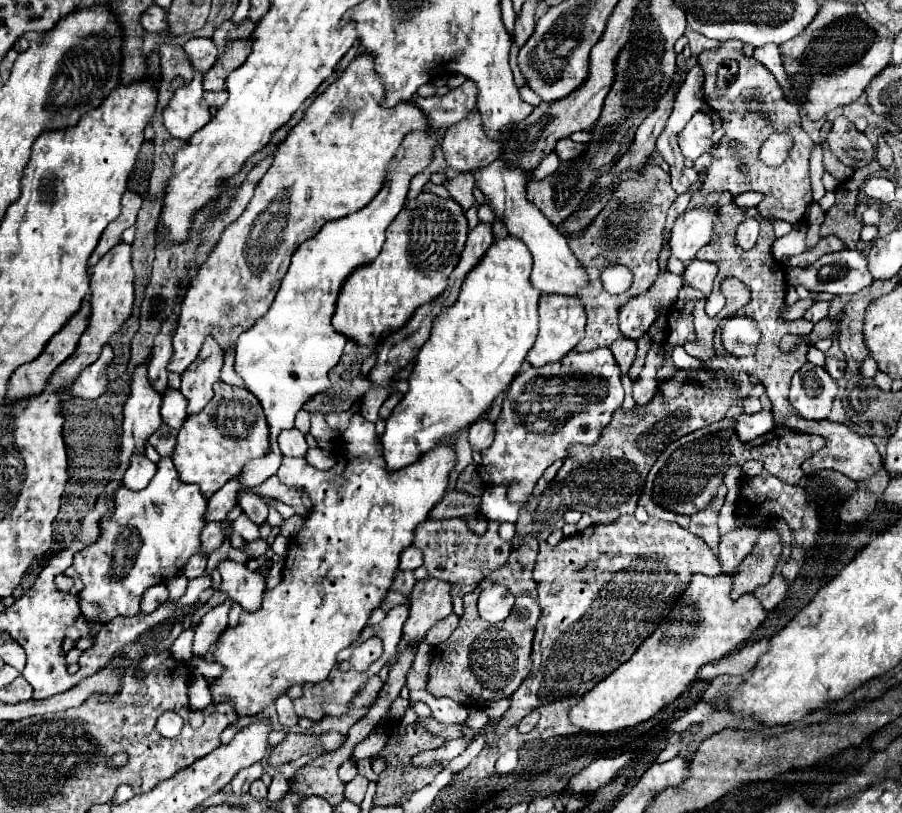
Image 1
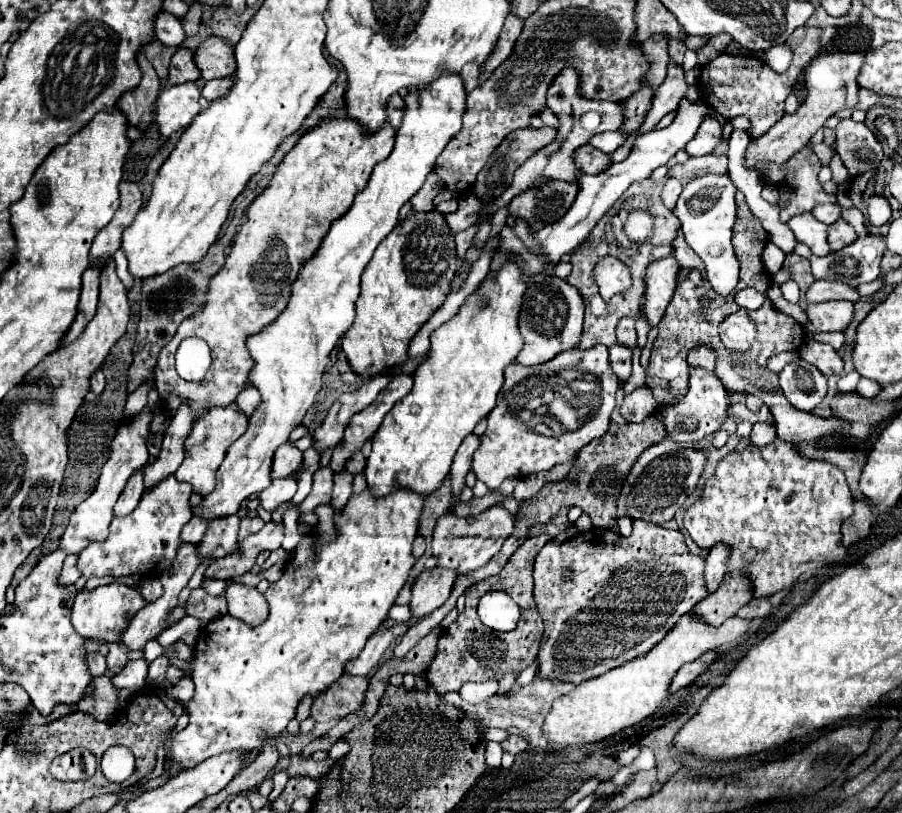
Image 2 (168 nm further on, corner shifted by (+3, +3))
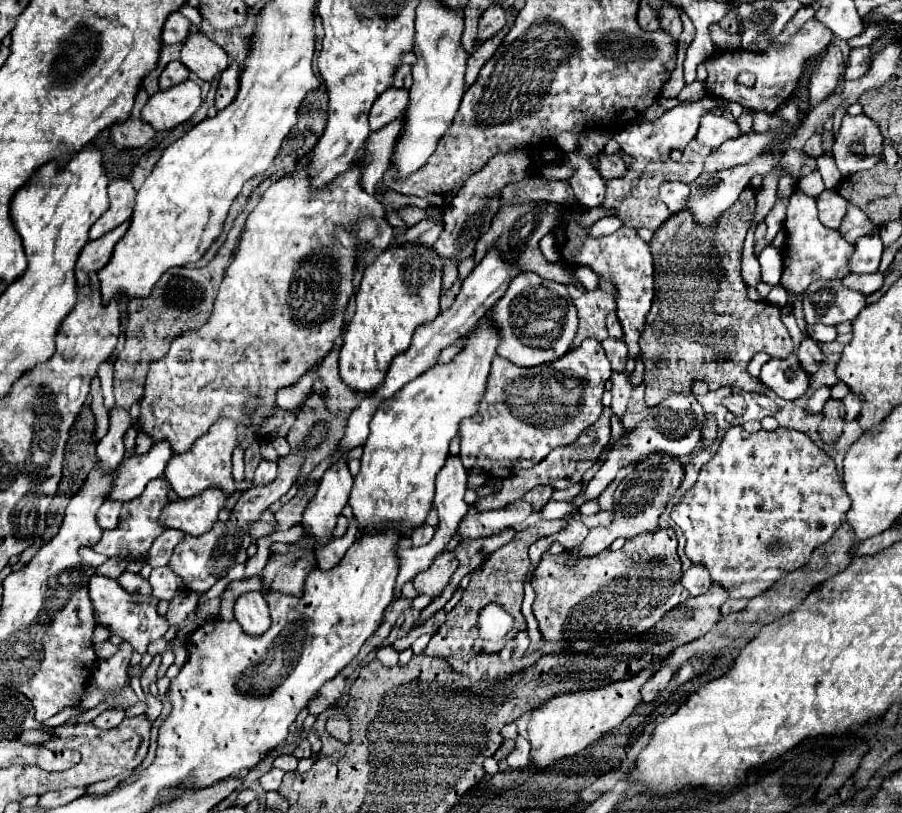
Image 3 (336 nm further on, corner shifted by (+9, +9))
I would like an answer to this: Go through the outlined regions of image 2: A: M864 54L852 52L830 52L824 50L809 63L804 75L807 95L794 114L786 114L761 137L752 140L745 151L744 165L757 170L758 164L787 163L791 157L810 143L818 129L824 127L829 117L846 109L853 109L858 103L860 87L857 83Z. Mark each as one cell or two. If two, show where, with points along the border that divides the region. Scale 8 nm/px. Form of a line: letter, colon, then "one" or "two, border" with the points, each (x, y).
A: one

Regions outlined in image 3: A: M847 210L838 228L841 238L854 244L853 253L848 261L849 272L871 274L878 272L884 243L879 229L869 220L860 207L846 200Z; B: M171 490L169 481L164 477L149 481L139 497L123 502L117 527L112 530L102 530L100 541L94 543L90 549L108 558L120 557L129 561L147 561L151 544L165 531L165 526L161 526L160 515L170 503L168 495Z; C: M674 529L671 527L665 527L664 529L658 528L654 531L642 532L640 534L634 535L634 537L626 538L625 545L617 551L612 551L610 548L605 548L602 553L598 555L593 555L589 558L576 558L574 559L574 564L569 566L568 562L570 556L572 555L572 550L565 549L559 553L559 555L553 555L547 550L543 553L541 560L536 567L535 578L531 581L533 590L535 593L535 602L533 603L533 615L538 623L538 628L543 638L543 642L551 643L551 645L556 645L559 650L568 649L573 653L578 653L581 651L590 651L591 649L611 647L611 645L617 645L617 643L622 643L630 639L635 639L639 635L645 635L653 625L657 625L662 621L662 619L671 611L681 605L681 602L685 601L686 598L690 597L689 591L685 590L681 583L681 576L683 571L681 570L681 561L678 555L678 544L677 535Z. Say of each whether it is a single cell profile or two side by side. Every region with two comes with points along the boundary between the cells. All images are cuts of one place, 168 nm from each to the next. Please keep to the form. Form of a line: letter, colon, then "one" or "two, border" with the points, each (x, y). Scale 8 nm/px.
A: two, border (878, 231), (875, 230), (872, 233), (861, 235), (854, 244)
B: one
C: one

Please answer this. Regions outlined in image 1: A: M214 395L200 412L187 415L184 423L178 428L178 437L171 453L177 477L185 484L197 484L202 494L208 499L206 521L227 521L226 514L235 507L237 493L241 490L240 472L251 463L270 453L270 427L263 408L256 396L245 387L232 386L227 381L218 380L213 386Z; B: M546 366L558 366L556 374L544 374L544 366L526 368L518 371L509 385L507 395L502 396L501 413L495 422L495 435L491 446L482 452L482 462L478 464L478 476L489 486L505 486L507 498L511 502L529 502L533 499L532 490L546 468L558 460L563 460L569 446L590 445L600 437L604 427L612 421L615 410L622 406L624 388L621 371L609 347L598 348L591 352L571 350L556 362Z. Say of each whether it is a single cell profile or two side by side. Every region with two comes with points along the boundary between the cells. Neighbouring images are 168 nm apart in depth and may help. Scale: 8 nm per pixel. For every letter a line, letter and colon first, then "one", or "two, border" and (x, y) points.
A: two, border (238, 475), (230, 477), (209, 499)
B: one

